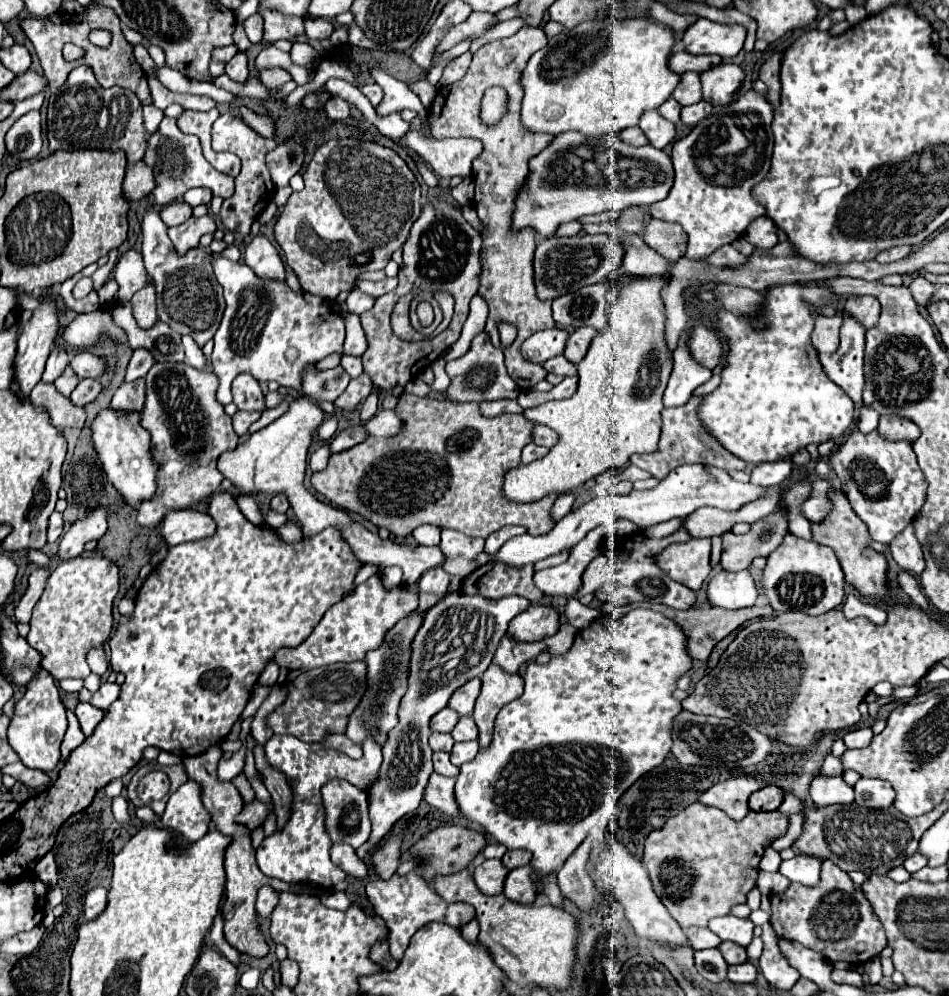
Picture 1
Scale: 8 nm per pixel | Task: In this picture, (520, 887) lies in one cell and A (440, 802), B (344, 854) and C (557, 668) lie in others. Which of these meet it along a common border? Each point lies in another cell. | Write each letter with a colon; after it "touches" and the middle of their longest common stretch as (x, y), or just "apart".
A: apart
B: apart
C: touches (532, 877)

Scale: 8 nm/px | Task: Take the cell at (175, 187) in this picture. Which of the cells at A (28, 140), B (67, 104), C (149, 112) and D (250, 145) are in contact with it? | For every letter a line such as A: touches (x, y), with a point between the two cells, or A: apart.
A: apart
B: touches (146, 147)
C: touches (158, 127)
D: touches (233, 190)

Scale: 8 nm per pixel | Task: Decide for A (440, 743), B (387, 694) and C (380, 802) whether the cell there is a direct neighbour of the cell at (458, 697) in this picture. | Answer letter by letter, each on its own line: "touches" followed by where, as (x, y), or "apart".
A: apart
B: apart
C: touches (461, 686)

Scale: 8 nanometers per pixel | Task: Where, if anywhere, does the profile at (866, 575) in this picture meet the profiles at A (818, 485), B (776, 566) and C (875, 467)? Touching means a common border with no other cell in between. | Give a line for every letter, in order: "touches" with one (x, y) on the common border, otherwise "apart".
A: touches (830, 511)
B: touches (836, 557)
C: touches (855, 512)

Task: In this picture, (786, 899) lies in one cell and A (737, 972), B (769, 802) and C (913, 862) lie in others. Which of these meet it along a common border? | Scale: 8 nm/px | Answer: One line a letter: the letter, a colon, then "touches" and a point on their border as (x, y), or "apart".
A: apart
B: apart
C: apart

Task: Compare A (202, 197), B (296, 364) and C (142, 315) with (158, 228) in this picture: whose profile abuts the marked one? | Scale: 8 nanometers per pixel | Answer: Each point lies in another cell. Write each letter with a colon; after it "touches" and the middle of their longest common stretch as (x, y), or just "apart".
A: apart
B: touches (223, 295)
C: touches (155, 302)

